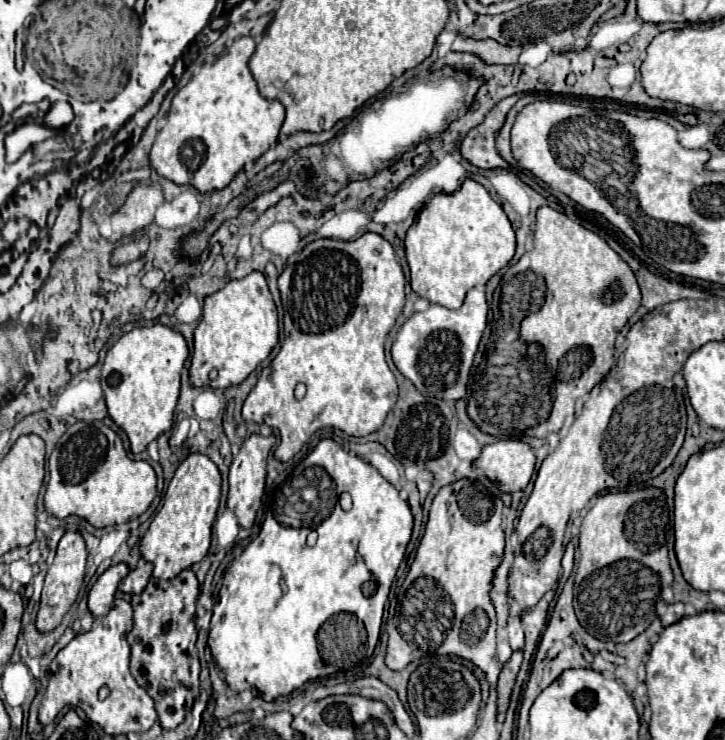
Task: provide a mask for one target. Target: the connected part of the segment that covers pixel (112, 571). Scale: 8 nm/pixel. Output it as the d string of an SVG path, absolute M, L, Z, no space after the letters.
M115 564L97 578L87 596L87 606L93 618L103 618L109 612L117 592L117 584L127 576L127 572L129 572L127 564Z

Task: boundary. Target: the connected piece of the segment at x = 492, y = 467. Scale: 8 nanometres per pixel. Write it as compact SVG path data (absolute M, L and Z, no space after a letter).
M497 440L481 450L473 466L481 468L501 492L513 494L529 484L535 470L535 454L521 440Z

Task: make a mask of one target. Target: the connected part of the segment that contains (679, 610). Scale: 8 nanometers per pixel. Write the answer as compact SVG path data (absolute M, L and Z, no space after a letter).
M677 602L677 604L669 604L667 606L667 612L661 616L661 622L663 622L663 626L671 626L671 624L675 624L677 620L681 620L683 618L683 604L681 602Z

